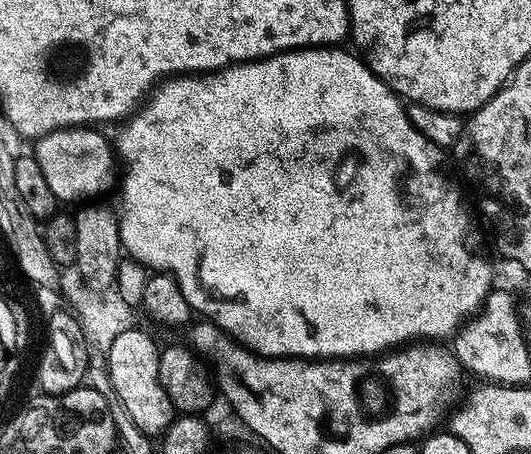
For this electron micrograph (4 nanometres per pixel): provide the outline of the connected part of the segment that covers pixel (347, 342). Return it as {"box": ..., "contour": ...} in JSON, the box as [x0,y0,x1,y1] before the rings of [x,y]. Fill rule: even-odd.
{"box":[116,47,495,359],"contour":[[[342,47],[290,49],[286,53],[274,53],[270,57],[261,57],[259,61],[239,61],[237,65],[227,65],[225,69],[215,69],[212,73],[171,76],[169,79],[163,80],[149,94],[145,104],[125,122],[127,125],[123,127],[122,134],[118,137],[118,145],[116,141],[117,160],[121,164],[122,161],[126,164],[126,170],[123,173],[121,170],[120,173],[120,185],[122,181],[122,209],[120,208],[119,220],[121,248],[139,265],[145,265],[147,270],[169,273],[177,281],[180,291],[184,291],[184,299],[188,299],[190,308],[195,314],[202,313],[198,315],[209,321],[211,325],[218,326],[226,336],[234,338],[239,345],[245,345],[251,353],[256,353],[259,357],[353,359],[367,355],[381,355],[393,350],[395,347],[417,342],[419,339],[446,339],[457,333],[467,318],[481,310],[483,301],[485,301],[486,296],[489,295],[492,286],[495,284],[495,282],[493,283],[494,269],[490,266],[489,259],[482,254],[480,246],[470,245],[474,241],[474,221],[466,214],[466,209],[462,206],[461,195],[456,190],[450,189],[449,179],[442,174],[443,150],[439,149],[436,143],[424,139],[424,135],[420,131],[416,131],[416,127],[412,127],[398,94],[393,93],[366,66],[361,56],[355,55],[353,52],[350,53],[345,53]]]}

